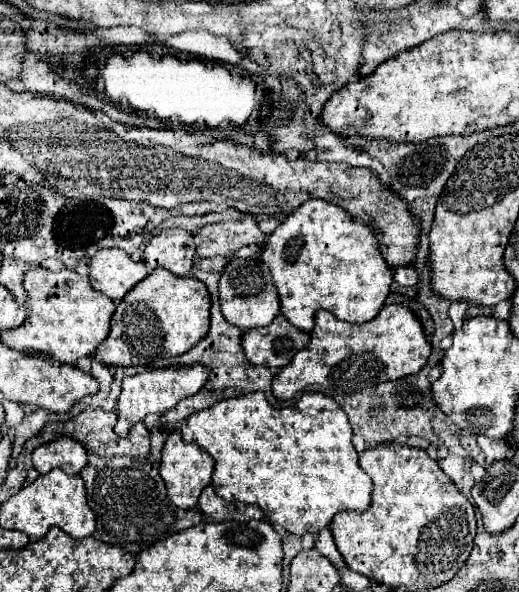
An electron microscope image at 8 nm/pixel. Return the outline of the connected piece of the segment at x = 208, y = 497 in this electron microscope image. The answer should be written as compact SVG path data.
M208 486L202 494L200 494L200 504L198 504L200 512L216 522L238 521L246 522L246 520L262 520L264 512L254 506L254 504L244 504L244 502L228 502L222 500L220 496L216 496L214 488Z

